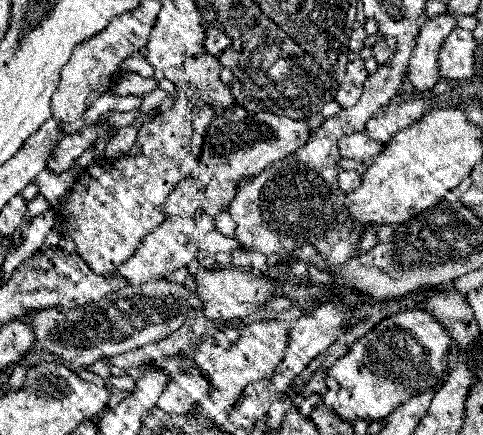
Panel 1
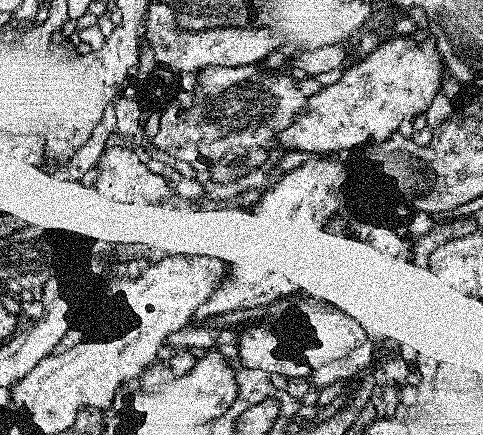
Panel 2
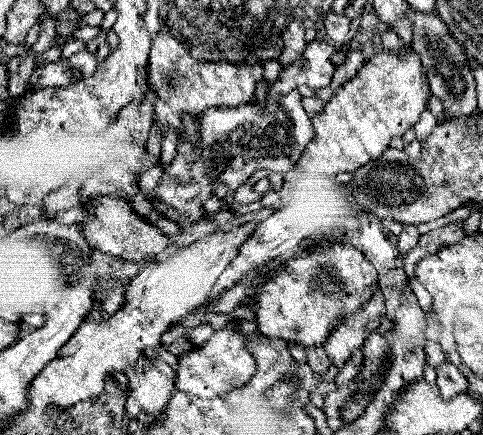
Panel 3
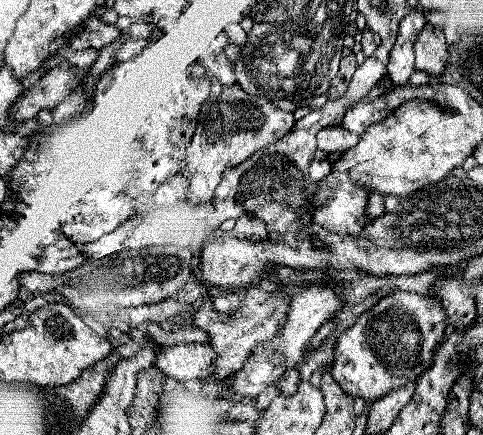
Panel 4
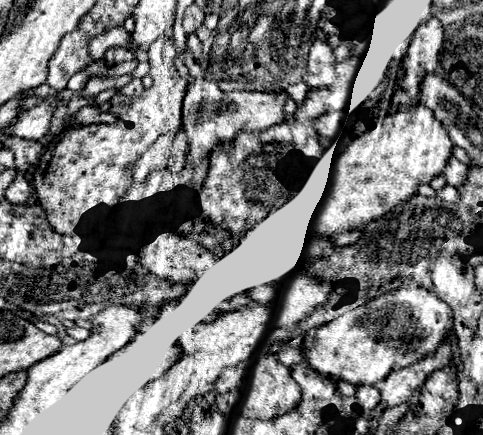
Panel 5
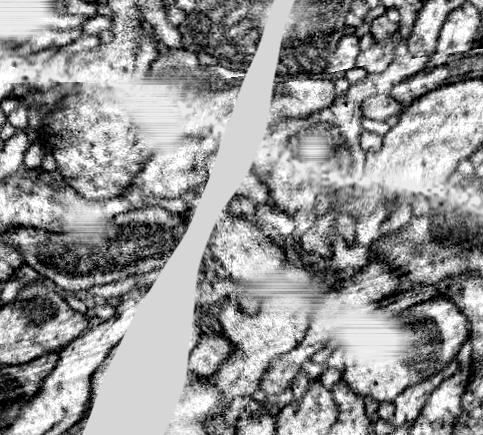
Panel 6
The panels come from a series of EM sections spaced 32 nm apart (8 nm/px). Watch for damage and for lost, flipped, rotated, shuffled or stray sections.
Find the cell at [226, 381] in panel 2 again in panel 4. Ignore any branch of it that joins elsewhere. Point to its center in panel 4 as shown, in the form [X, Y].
[292, 423]

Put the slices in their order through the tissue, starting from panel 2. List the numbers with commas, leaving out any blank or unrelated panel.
2, 3, 5, 6, 1, 4

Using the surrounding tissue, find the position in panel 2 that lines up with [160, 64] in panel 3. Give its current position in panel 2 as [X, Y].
[158, 33]

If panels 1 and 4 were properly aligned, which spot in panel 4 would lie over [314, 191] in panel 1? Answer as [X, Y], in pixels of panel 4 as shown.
[286, 180]

